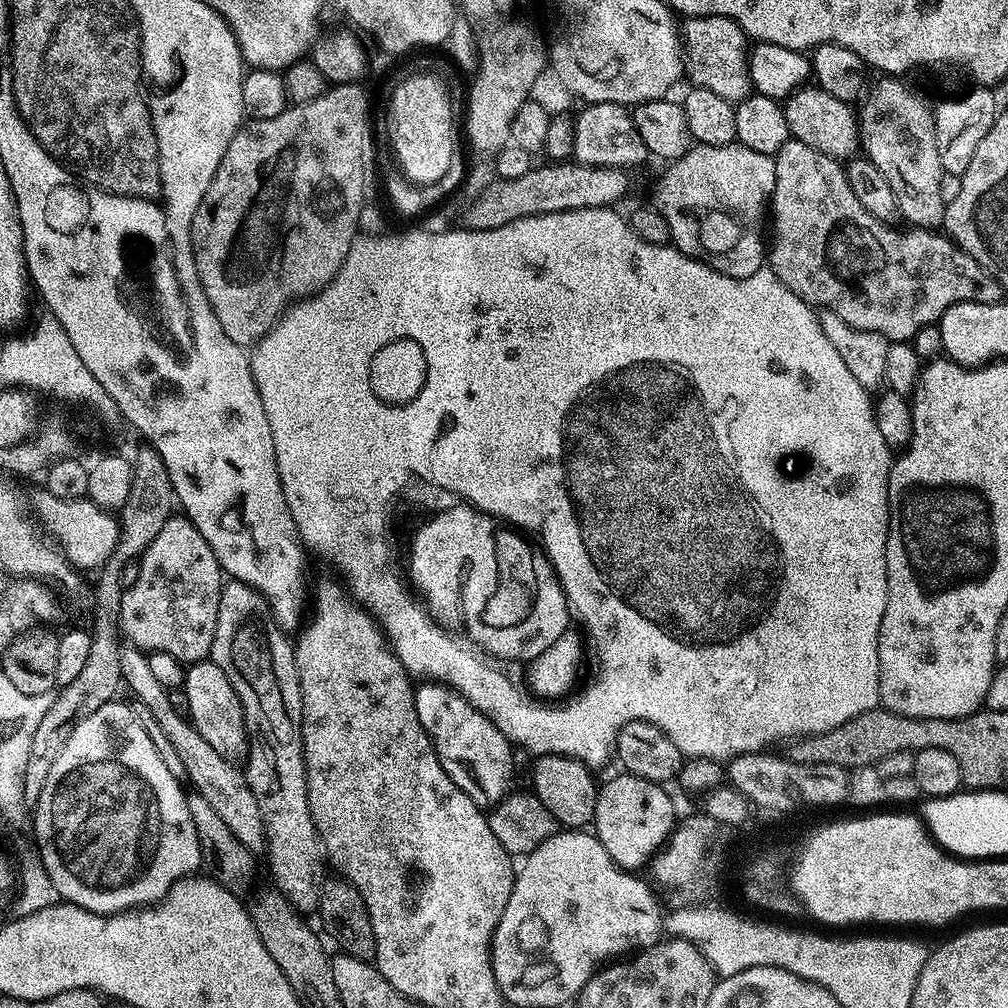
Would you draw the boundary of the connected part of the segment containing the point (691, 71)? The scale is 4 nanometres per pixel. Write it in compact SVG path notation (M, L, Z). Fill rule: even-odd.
M689 16L678 28L682 41L684 72L697 88L714 90L718 98L739 102L753 95L748 73L750 41L738 22L721 16Z

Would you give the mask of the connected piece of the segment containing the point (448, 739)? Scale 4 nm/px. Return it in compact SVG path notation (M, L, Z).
M445 682L424 683L426 684L421 688L419 685L415 689L418 722L422 722L426 734L432 739L432 745L436 747L436 753L442 762L442 770L450 774L454 786L461 788L477 806L485 810L491 809L493 804L508 795L510 785L513 783L511 764L513 745L504 737L502 730L498 730L494 721L486 718L486 714L478 711L461 692L457 692L451 685Z

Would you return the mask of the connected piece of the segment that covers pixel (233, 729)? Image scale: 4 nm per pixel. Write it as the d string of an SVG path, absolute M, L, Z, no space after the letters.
M211 659L198 660L187 665L183 689L188 703L186 715L198 734L202 734L202 738L206 738L206 742L210 742L218 754L233 762L243 761L248 755L248 731L242 702L234 686L230 686L230 678L226 678L226 674L222 674L220 667L213 664Z

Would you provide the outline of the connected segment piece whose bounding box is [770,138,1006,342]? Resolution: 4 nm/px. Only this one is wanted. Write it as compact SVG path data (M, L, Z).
M789 138L782 146L782 150L776 153L774 159L776 161L776 186L770 205L770 267L779 280L794 294L802 297L809 306L836 312L838 318L846 318L846 322L850 322L852 328L877 332L890 342L911 342L918 334L918 330L940 321L942 314L946 314L946 310L950 310L950 306L962 302L991 304L993 301L1000 302L1005 299L1006 289L979 262L970 258L970 254L963 252L957 244L953 244L947 235L930 228L911 226L905 227L906 230L903 232L900 228L892 228L896 226L891 223L874 218L874 214L870 214L870 210L866 210L866 206L862 206L862 202L858 202L858 194L854 194L854 190L850 190L850 182L844 173L845 165L837 157L827 156L814 150L814 146L806 146L806 142L798 142Z

